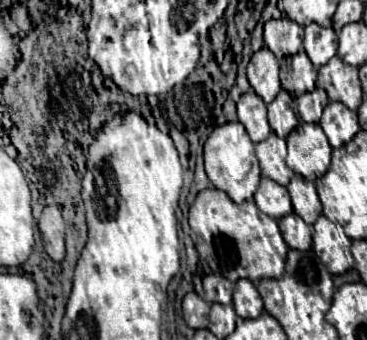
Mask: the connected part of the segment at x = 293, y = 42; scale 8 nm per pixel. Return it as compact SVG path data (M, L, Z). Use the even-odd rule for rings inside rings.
M272 19L264 25L264 41L266 47L276 55L276 59L284 59L290 55L296 55L302 47L304 39L304 27L284 19Z

